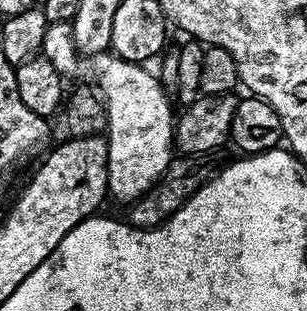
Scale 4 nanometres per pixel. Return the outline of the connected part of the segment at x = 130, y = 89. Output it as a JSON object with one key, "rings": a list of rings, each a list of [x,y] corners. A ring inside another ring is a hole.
{"rings":[[[54,23],[49,25],[48,30],[45,33],[44,44],[42,48],[42,55],[46,59],[50,59],[50,63],[54,63],[54,67],[58,67],[58,71],[65,78],[71,79],[75,73],[85,73],[91,84],[98,90],[99,96],[103,98],[107,106],[107,128],[106,128],[106,140],[108,142],[108,192],[114,198],[124,201],[123,203],[131,203],[137,201],[139,197],[143,197],[146,191],[150,191],[158,183],[158,179],[166,171],[166,167],[172,161],[174,156],[174,112],[172,113],[173,102],[168,99],[163,91],[163,87],[160,85],[159,76],[155,72],[147,73],[143,64],[134,61],[123,61],[122,58],[117,57],[115,53],[109,51],[106,53],[97,53],[95,57],[89,57],[87,59],[81,59],[76,51],[76,44],[72,41],[72,27],[69,23]]]}

